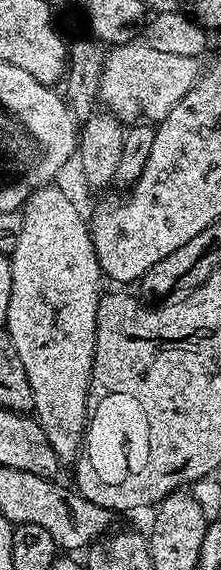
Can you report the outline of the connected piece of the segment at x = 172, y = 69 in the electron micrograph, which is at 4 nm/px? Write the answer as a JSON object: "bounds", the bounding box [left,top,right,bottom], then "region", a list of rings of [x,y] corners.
{"bounds":[98,40,200,124],"region":[[[135,40],[126,46],[115,46],[106,54],[103,74],[100,76],[98,99],[105,109],[123,124],[157,124],[184,100],[184,96],[198,83],[200,77],[198,58],[192,56],[175,56],[168,52],[160,52],[146,45],[145,41]]]}

